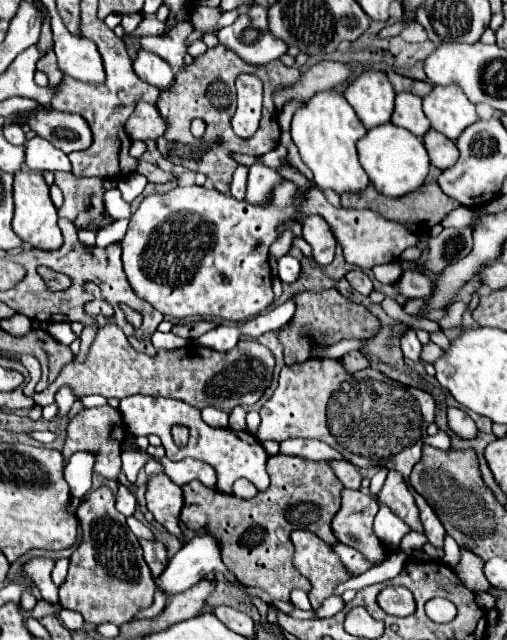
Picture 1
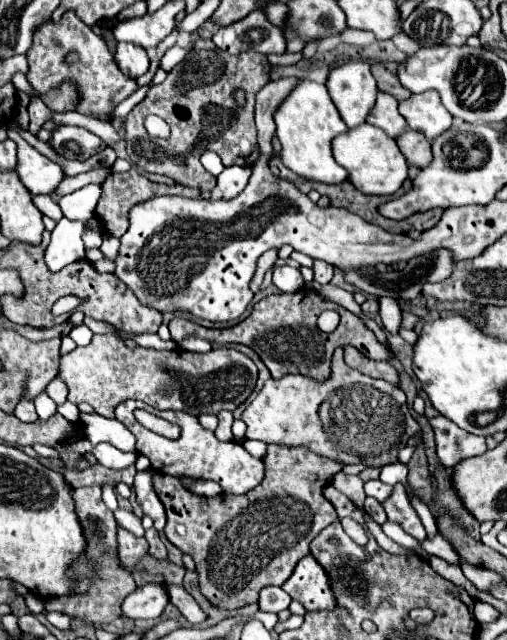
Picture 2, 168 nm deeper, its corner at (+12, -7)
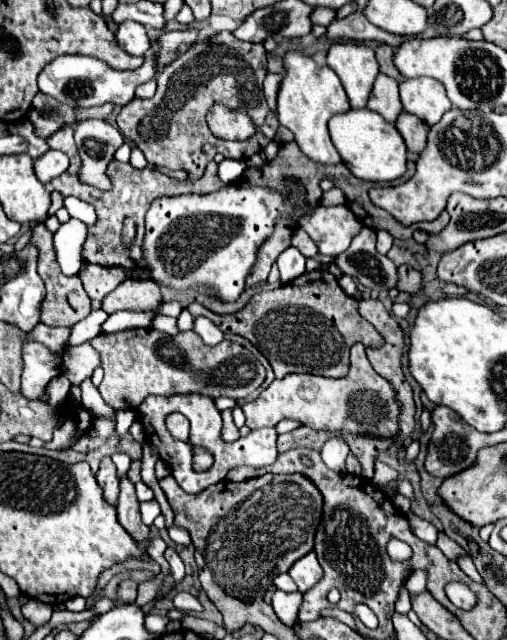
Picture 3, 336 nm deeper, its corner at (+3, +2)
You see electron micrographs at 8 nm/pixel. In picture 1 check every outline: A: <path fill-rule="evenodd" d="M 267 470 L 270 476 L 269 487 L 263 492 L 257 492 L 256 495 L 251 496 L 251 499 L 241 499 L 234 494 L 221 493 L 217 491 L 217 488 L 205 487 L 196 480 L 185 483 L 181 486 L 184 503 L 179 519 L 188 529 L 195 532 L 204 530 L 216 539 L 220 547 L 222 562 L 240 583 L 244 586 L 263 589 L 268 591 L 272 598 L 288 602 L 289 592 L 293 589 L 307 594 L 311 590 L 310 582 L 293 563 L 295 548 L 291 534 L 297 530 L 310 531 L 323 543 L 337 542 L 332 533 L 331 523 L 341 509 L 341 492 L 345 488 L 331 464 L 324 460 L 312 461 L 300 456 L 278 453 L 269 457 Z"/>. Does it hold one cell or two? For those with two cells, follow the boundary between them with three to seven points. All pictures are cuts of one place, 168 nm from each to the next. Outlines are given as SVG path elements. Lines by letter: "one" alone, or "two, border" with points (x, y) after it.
A: one

